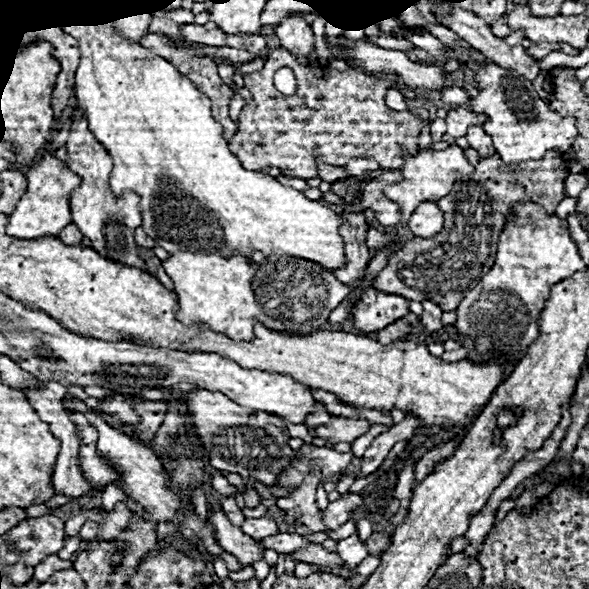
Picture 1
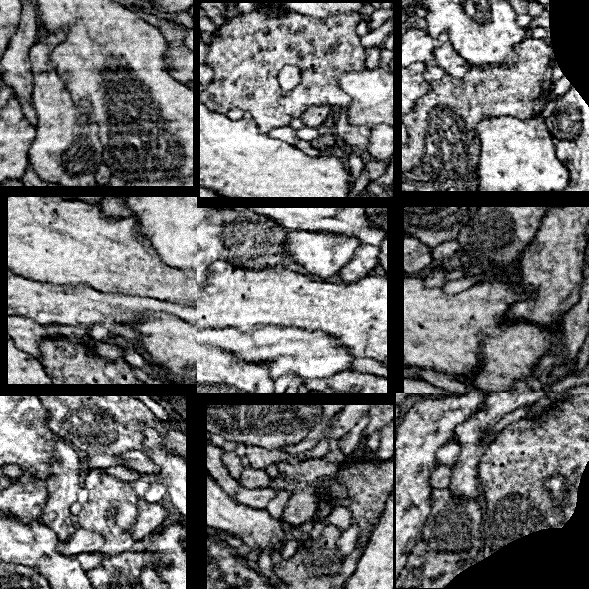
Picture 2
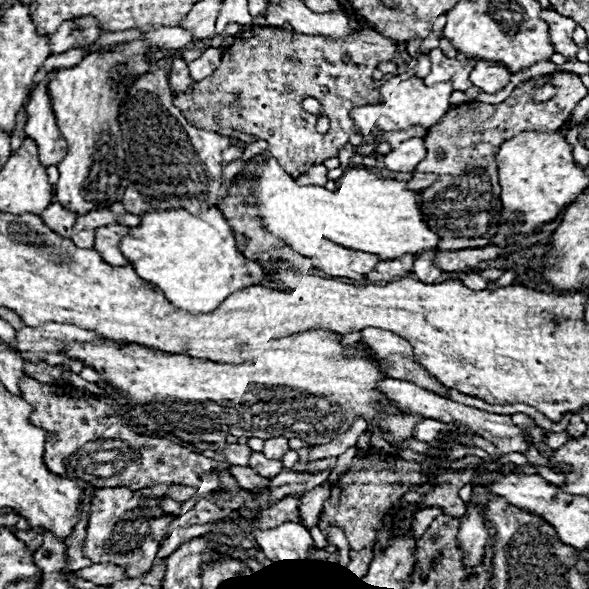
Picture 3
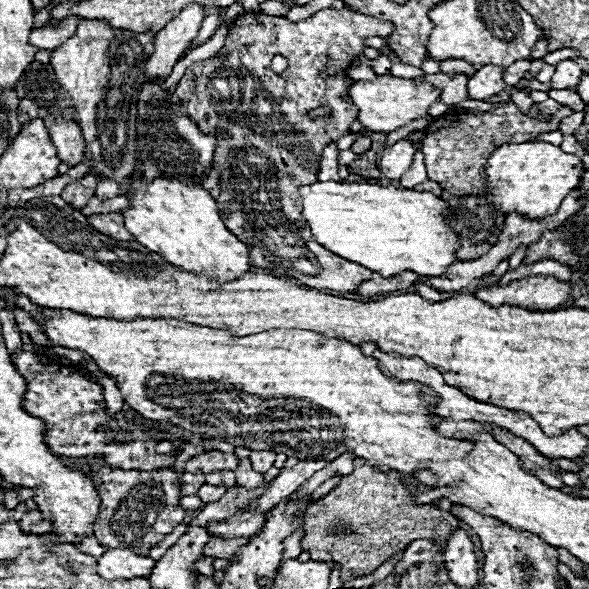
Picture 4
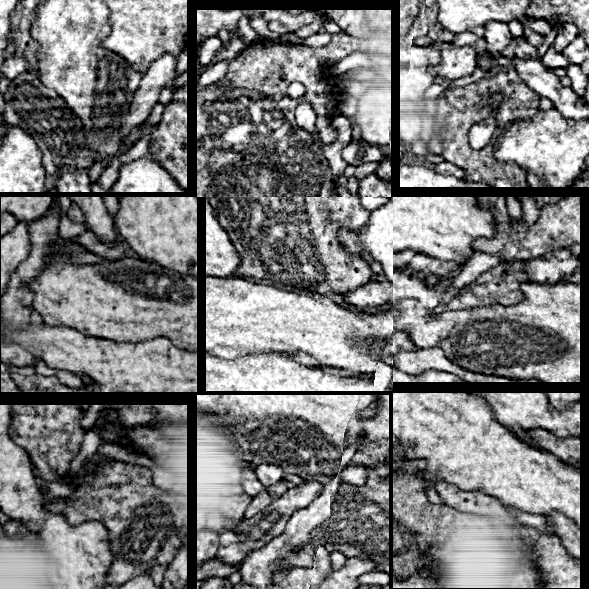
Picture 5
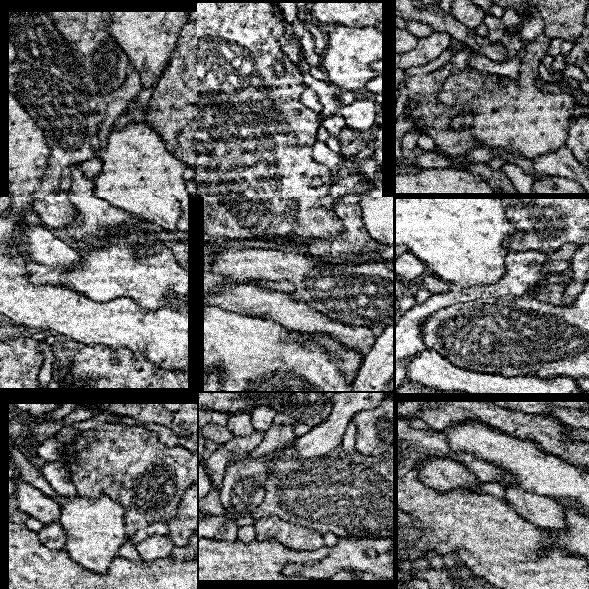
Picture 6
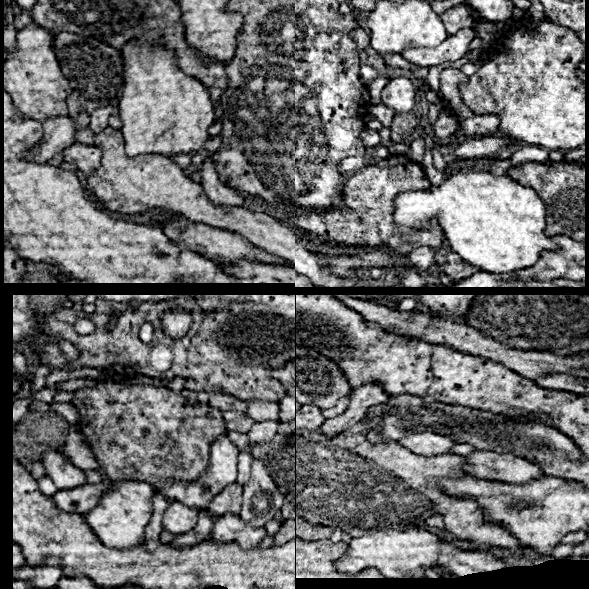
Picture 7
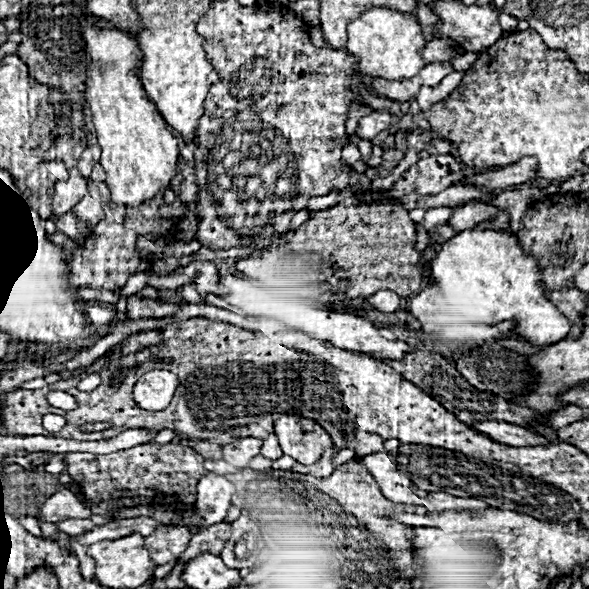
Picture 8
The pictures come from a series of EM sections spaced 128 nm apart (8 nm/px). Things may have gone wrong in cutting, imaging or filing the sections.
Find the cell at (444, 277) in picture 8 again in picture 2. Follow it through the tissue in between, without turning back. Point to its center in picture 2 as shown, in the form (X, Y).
(157, 129)

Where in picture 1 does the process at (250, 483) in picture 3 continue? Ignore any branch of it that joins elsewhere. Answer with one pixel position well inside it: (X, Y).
(283, 543)

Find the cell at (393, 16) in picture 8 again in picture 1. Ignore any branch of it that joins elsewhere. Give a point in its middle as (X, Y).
(428, 175)

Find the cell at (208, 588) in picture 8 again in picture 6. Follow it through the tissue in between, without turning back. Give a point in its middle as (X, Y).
(209, 528)

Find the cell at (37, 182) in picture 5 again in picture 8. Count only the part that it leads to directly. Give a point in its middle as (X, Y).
(13, 122)

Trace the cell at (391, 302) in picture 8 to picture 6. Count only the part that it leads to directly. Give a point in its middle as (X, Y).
(410, 267)

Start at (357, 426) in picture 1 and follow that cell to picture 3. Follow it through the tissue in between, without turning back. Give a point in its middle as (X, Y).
(498, 429)

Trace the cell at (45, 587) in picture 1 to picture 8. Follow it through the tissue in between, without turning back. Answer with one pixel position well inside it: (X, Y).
(169, 541)

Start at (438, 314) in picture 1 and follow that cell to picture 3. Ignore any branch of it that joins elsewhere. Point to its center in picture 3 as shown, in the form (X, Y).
(428, 273)

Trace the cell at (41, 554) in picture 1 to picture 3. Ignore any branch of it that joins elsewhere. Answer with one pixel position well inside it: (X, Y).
(34, 539)

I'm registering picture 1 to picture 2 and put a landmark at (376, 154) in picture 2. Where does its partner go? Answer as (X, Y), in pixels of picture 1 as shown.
(410, 220)

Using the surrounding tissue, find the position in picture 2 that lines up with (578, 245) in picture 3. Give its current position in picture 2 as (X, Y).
(565, 236)

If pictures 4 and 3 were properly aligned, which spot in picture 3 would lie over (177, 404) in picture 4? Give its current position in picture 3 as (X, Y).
(170, 421)

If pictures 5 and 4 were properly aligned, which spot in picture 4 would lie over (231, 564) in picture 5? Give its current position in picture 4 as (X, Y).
(215, 550)

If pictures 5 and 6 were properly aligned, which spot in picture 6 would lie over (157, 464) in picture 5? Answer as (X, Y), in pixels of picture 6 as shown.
(160, 424)

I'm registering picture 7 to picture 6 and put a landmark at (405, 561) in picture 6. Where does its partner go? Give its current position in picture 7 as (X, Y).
(404, 533)

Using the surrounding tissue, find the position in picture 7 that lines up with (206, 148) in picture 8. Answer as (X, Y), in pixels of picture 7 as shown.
(242, 91)

